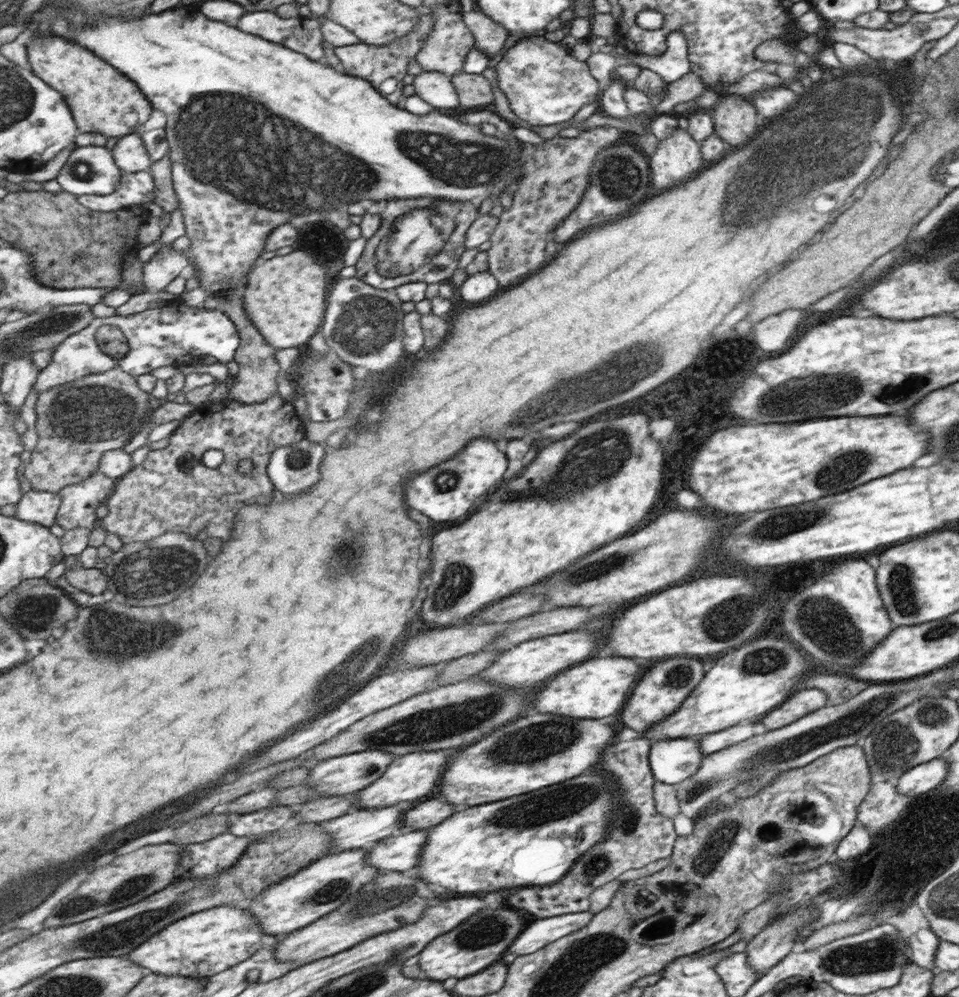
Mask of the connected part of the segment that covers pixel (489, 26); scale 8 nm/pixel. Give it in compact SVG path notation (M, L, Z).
M477 8L463 14L463 18L474 38L475 49L492 58L503 48L508 33L501 24L497 24Z

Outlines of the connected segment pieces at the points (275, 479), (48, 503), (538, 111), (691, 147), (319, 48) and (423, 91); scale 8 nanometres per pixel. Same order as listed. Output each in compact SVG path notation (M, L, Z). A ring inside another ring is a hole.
M307 439L275 450L268 475L276 490L289 498L295 498L321 482L321 464L327 450L325 445Z
M31 490L16 504L15 517L24 522L50 527L58 523L62 502L59 493Z
M542 36L524 37L507 48L494 66L497 88L503 92L514 116L532 126L549 126L569 120L583 104L597 94L597 81L585 61L569 56L559 42L548 42Z
M678 127L667 138L659 140L648 161L651 182L655 182L655 190L659 192L682 185L701 172L699 146L689 132Z
M260 11L241 16L235 26L270 42L283 44L311 60L322 62L325 59L322 23L315 18L281 18L274 11Z
M421 71L412 81L414 94L433 109L450 109L458 106L458 93L453 80L439 72Z

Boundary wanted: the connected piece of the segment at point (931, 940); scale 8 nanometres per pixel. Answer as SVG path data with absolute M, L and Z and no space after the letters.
M919 930L916 934L908 938L908 948L911 950L910 962L917 967L922 967L933 976L937 975L940 970L935 967L934 959L940 940L932 932Z

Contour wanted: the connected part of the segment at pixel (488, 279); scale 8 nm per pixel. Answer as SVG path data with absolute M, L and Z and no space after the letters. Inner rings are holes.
M482 271L468 275L465 281L458 286L459 298L469 304L484 304L493 298L501 288L497 278L489 272Z

